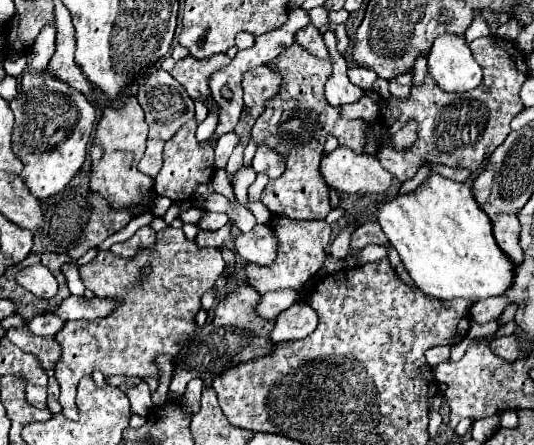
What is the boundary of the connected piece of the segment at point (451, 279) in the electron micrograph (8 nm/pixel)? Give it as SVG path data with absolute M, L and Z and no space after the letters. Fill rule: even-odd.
M431 173L415 191L409 191L405 195L399 193L395 197L383 197L381 201L377 201L377 221L389 243L397 249L413 283L427 295L439 299L465 297L481 301L503 295L513 283L515 265L505 257L505 253L501 253L501 249L497 249L491 221L479 209L471 187L465 183L457 183L437 173Z

